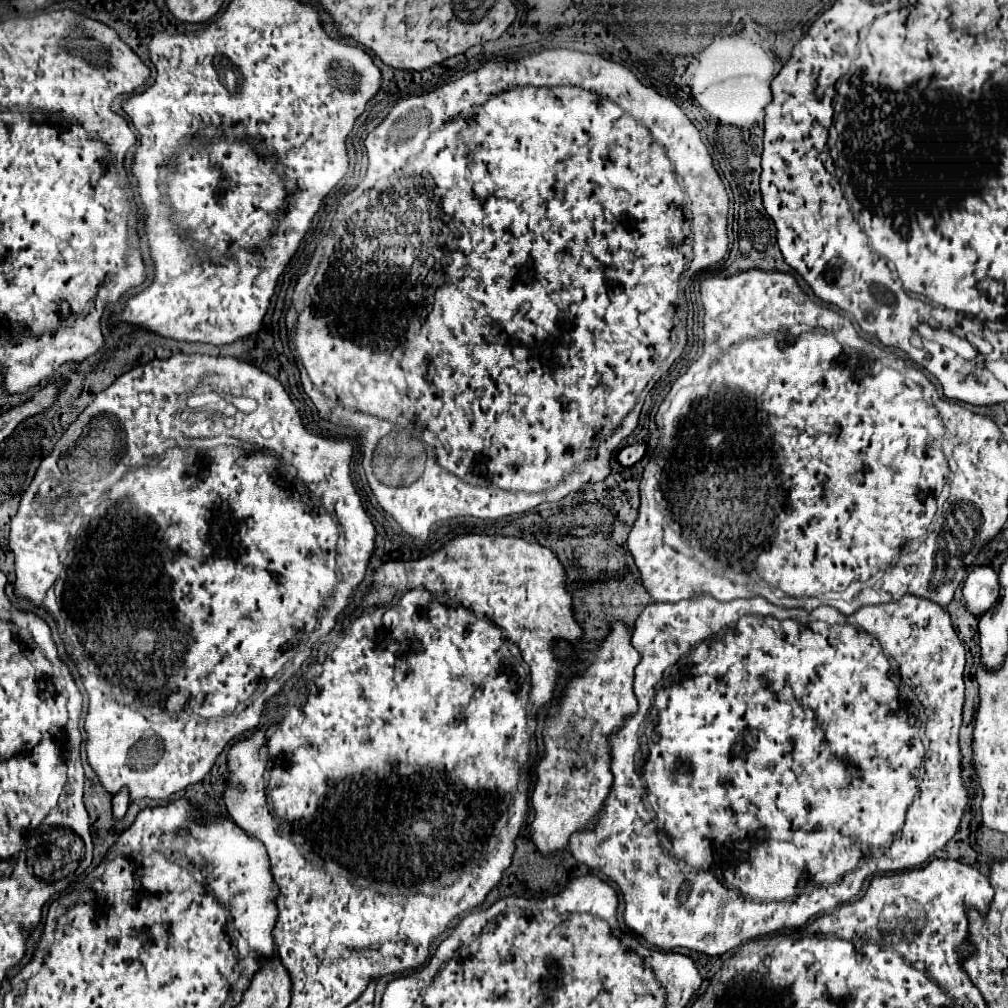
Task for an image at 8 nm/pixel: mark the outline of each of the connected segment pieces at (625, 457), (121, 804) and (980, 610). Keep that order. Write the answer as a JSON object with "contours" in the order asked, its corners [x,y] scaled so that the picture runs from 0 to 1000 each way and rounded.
{"contours":[[[[636,438],[636,439],[628,439],[628,441],[618,443],[618,445],[614,447],[612,455],[614,455],[616,461],[624,463],[624,461],[630,461],[630,459],[640,451],[640,447],[642,447],[642,439],[640,439],[640,438]]],[[[122,781],[118,787],[112,789],[112,811],[120,813],[124,809],[126,801],[128,801],[128,783]]],[[[981,561],[967,563],[955,580],[955,592],[963,608],[975,610],[991,594],[989,566]]]]}

